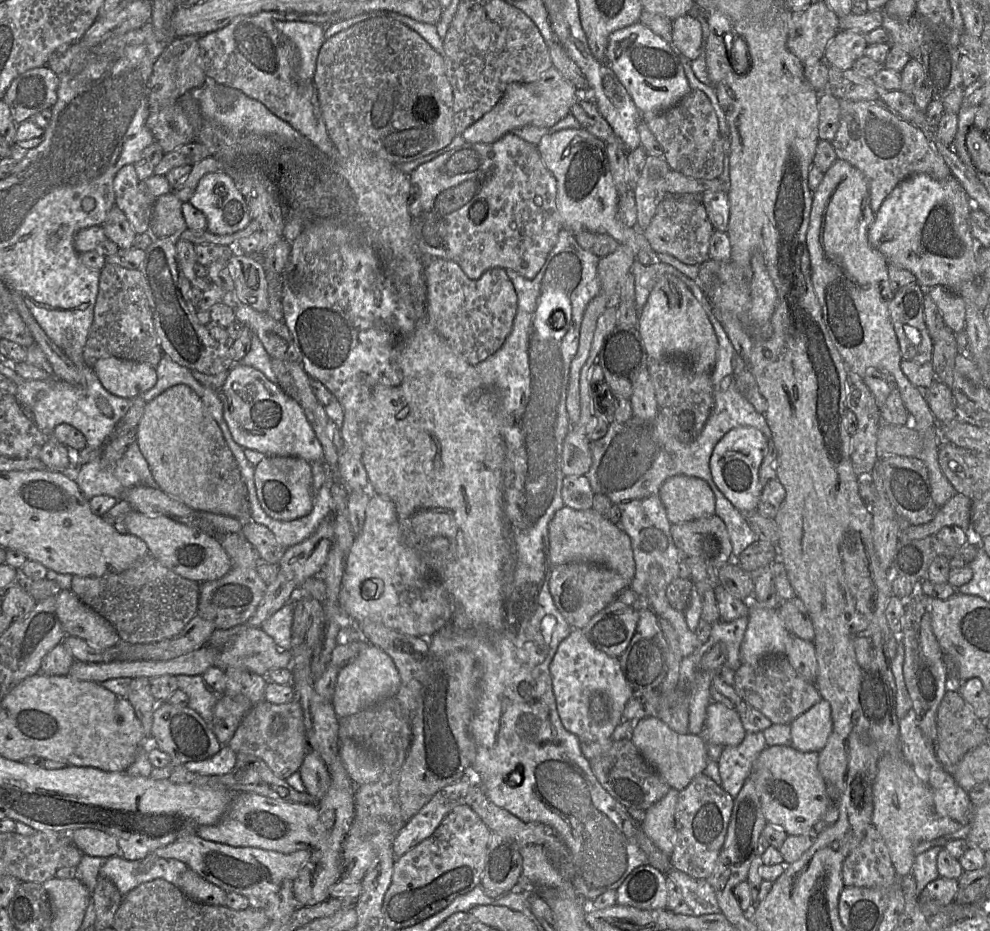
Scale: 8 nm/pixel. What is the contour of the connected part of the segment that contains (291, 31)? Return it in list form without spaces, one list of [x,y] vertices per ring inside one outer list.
[[[275,20],[274,27],[287,37],[297,53],[296,77],[299,82],[311,83],[319,50],[325,41],[325,28],[329,25],[306,21]]]

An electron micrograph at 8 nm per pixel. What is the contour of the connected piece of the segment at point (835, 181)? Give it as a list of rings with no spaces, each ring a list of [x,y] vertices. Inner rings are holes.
[[[837,158],[813,192],[806,236],[812,284],[823,321],[848,371],[861,379],[870,368],[893,376],[911,424],[922,434],[923,448],[919,457],[928,470],[931,498],[940,508],[956,491],[938,463],[938,446],[943,439],[937,421],[925,398],[900,367],[902,356],[888,312],[894,293],[889,284],[887,261],[868,240],[868,230],[874,217],[866,177],[847,161]]]

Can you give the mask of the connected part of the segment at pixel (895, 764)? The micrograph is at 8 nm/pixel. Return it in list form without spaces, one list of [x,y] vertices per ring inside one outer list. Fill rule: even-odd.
[[[883,756],[873,784],[872,824],[882,836],[899,878],[911,871],[914,850],[922,842],[937,839],[962,827],[958,822],[943,818],[936,812],[934,794],[903,756]]]

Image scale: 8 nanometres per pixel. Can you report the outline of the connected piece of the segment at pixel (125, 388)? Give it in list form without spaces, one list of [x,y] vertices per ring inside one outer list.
[[[117,357],[99,359],[93,371],[106,390],[122,398],[138,397],[157,381],[156,368]]]

